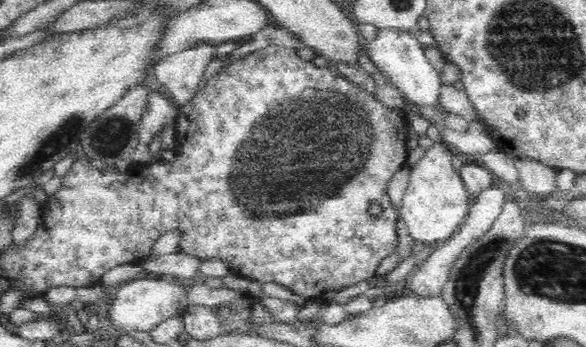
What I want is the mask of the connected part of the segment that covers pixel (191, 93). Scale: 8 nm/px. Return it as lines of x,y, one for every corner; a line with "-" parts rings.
201,41
194,48
172,54
172,56
164,58
158,66
154,66
157,75
156,80
166,86
167,94
173,98
177,107
182,108
186,104
190,104
200,93
198,92
198,84
204,78
208,64
217,58
216,54
218,54
218,45

